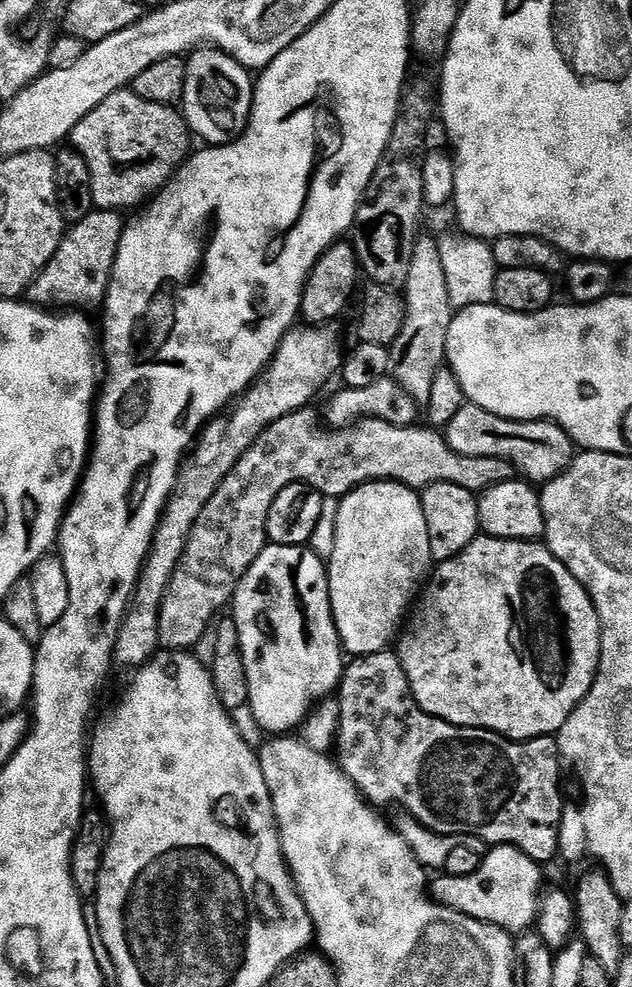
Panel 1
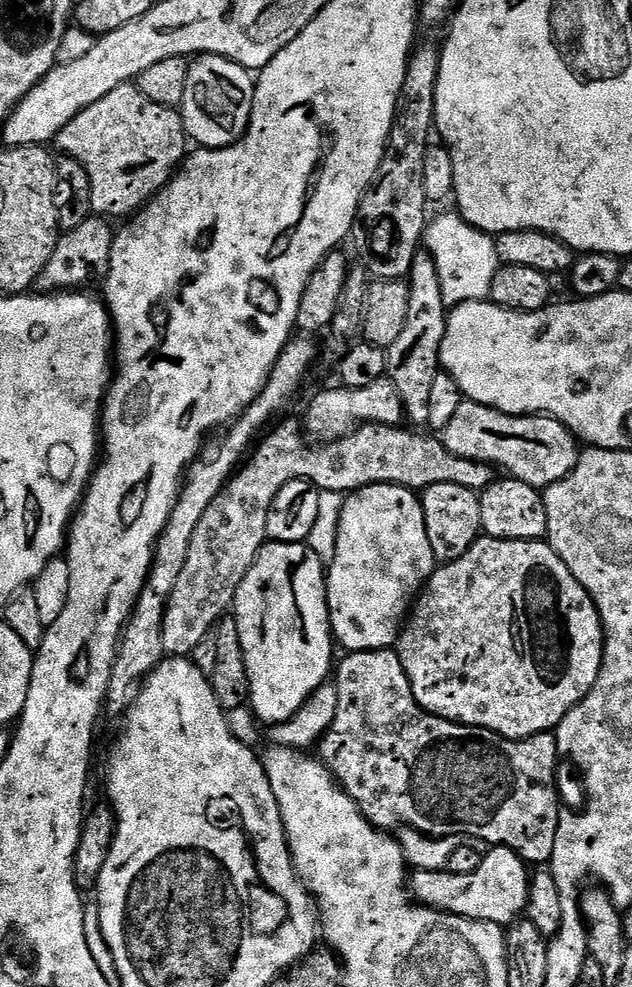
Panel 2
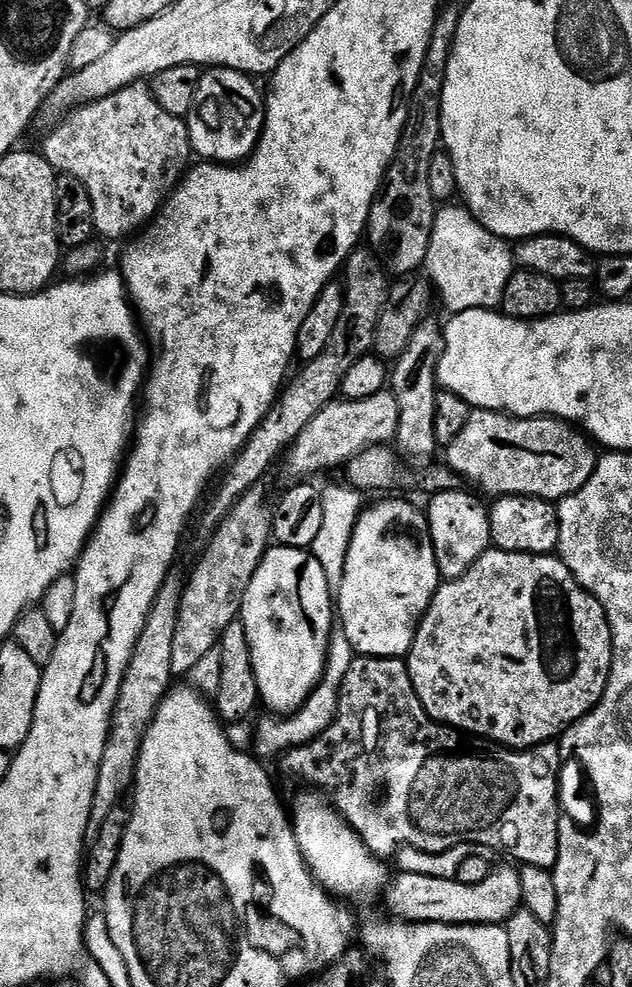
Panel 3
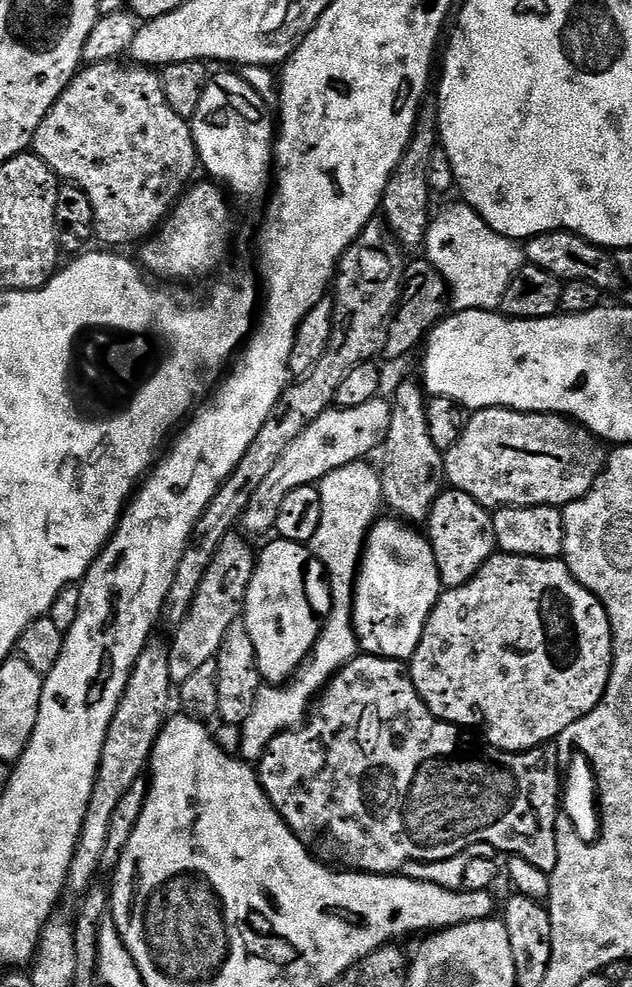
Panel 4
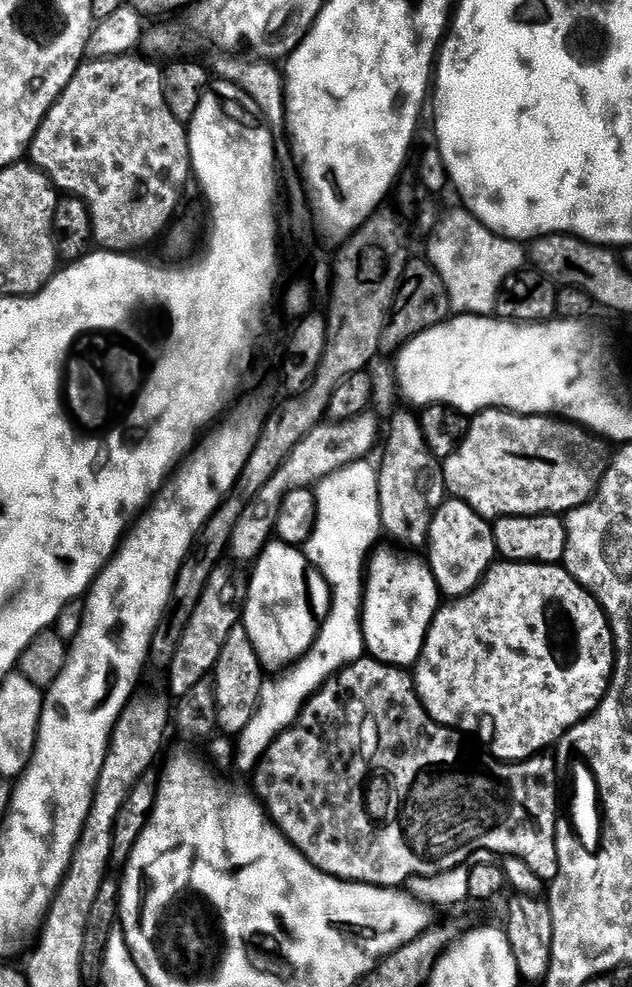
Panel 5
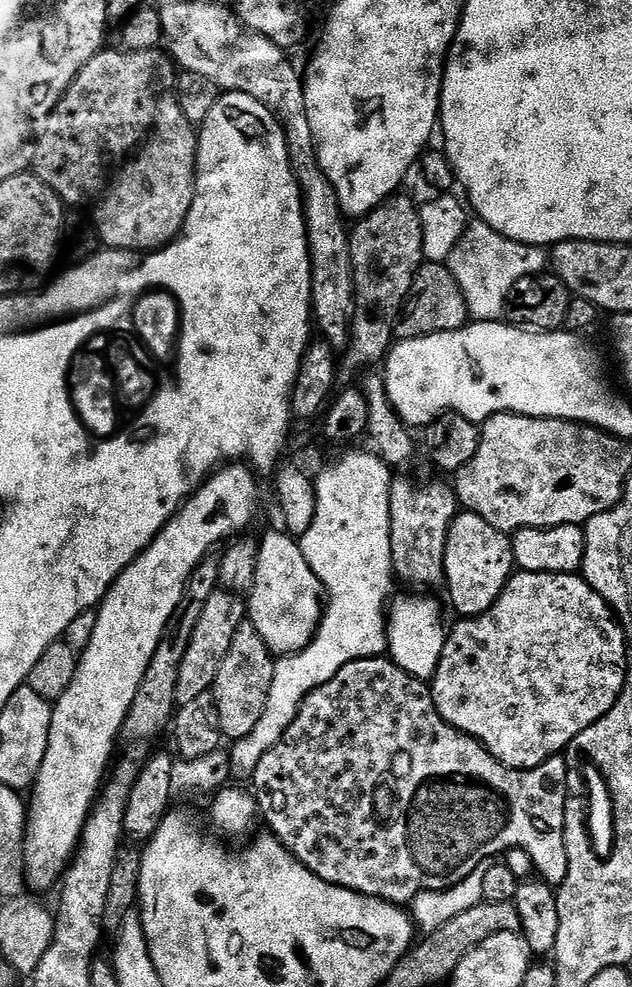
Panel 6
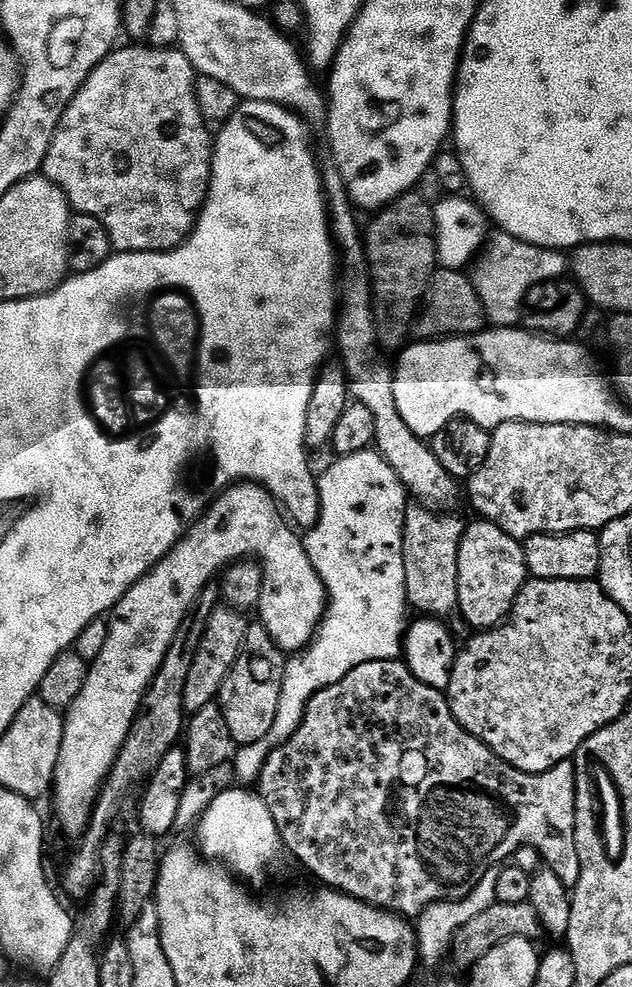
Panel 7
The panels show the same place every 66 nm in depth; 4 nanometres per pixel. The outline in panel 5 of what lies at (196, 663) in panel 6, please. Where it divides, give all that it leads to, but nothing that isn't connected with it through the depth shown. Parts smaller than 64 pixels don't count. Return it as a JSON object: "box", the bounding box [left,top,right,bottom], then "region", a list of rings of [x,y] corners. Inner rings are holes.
{"box":[168,570,242,698],"region":[[[218,570],[210,578],[210,582],[202,594],[202,602],[198,602],[198,610],[194,610],[194,618],[190,618],[190,626],[182,636],[178,646],[178,654],[169,669],[171,676],[168,684],[172,687],[171,695],[179,698],[187,695],[194,686],[205,683],[215,673],[218,654],[222,654],[222,646],[226,646],[226,638],[230,638],[230,630],[242,620],[242,592],[232,585],[228,576]]]}

